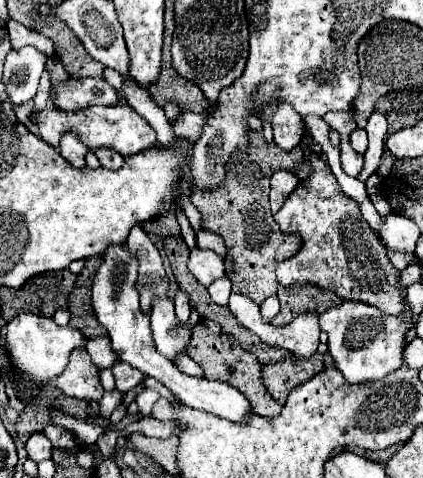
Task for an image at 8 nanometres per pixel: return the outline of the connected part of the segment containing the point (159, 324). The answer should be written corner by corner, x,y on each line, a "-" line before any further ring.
170,297
152,299
152,331
158,353
174,359
188,347
188,331
182,331
174,313
174,301

